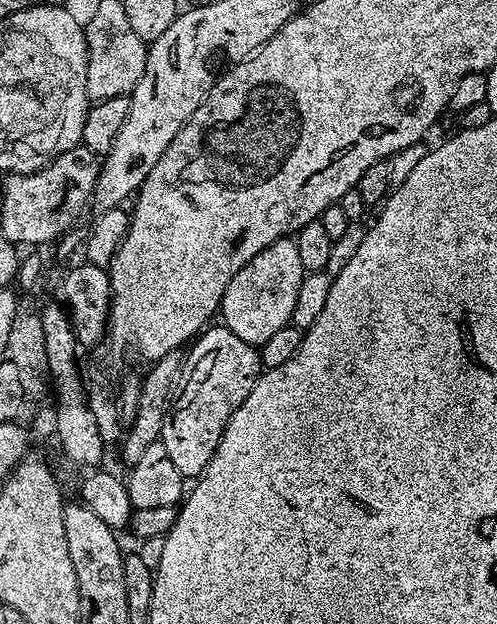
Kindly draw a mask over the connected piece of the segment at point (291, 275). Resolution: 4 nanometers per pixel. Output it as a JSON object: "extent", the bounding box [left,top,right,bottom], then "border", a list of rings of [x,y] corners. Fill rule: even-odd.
{"extent":[220,237,306,348],"border":[[[292,237],[280,238],[235,272],[221,297],[220,321],[235,332],[239,340],[247,340],[247,344],[260,348],[274,332],[279,332],[279,328],[292,323],[299,284],[306,273],[303,260],[299,260],[296,241]]]}

